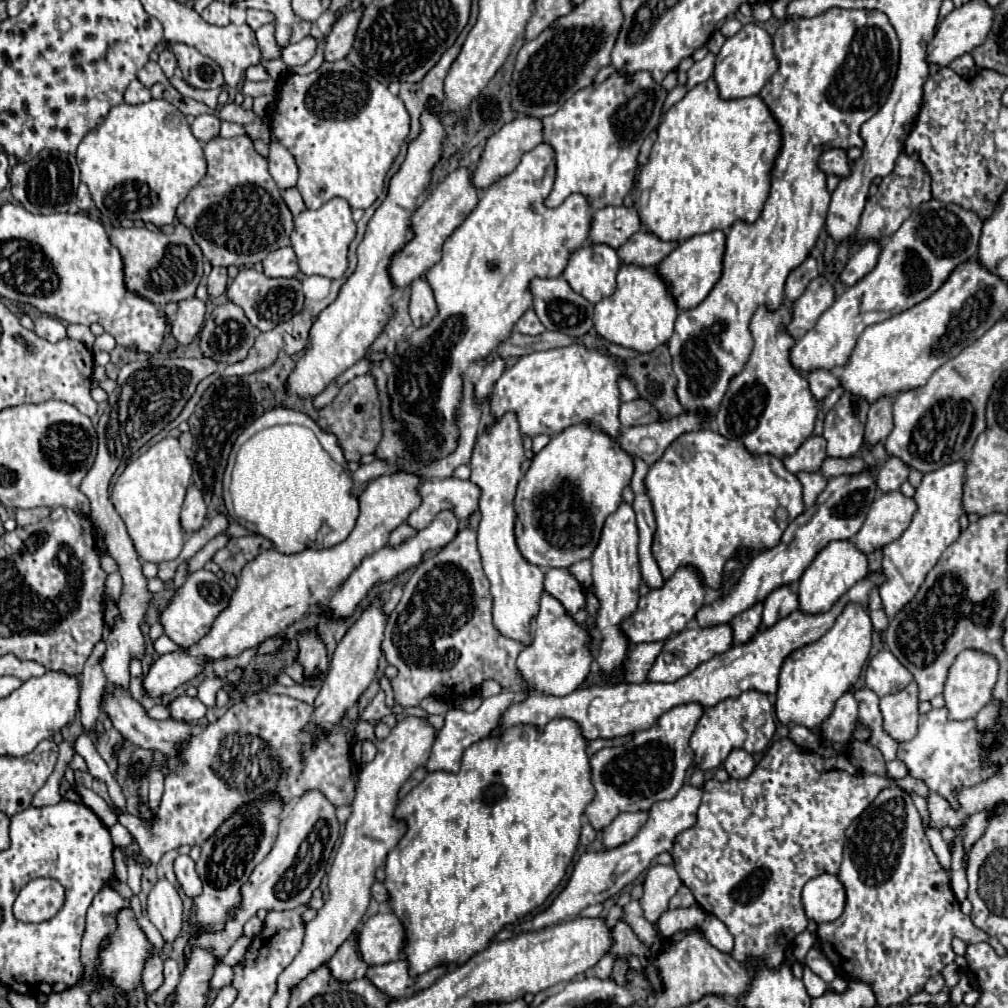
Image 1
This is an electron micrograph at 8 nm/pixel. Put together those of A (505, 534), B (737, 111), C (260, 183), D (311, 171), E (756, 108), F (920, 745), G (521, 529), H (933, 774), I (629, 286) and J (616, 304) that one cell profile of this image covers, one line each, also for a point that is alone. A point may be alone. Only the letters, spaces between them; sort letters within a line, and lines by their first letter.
A
B E
C
D
F H
G
I J

